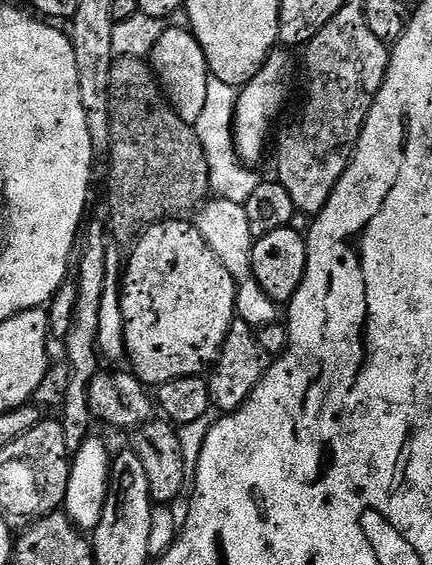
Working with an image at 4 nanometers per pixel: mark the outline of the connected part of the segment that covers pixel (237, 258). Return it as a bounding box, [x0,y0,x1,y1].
[196,197,279,328]

